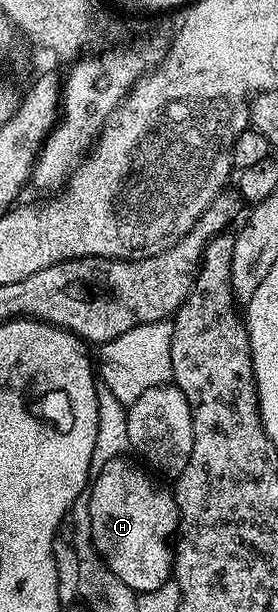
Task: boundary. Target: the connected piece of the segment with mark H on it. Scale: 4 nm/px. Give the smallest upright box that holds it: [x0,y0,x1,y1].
[86,456,180,595]

